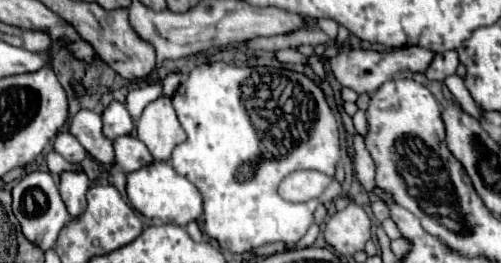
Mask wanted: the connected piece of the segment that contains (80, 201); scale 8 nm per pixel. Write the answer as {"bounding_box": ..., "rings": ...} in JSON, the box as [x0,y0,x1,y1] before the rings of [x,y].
{"bounding_box":[60,169,90,217],"rings":[[[78,169],[78,171],[64,171],[60,175],[60,195],[68,207],[68,213],[72,217],[78,217],[78,213],[82,213],[86,209],[86,191],[90,187],[90,179],[88,175]]]}

